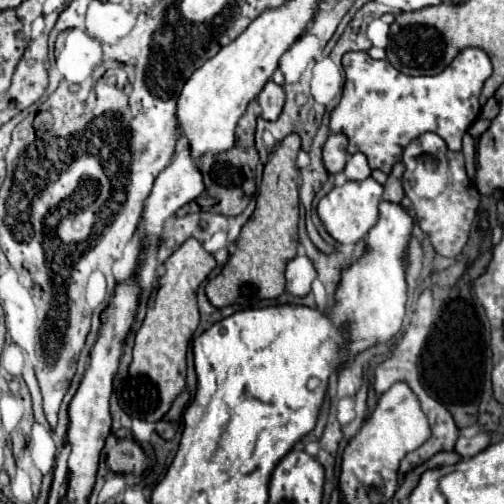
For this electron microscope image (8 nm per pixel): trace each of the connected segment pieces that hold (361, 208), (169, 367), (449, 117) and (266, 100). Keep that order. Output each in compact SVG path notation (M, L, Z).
M372 177L364 181L346 181L340 187L334 187L328 195L324 195L318 203L318 217L322 219L326 231L338 243L356 243L366 237L366 233L378 221L378 205L382 199L382 185Z
M190 237L166 259L164 267L166 273L160 277L154 305L148 309L148 315L136 333L134 361L130 363L128 371L128 401L120 403L130 417L152 423L160 421L168 413L172 401L186 387L186 351L200 321L196 289L216 267L216 259L202 247L198 239Z
M478 47L462 49L456 55L456 59L438 75L410 77L410 75L404 75L398 69L394 69L388 59L376 61L366 51L346 53L342 57L342 65L344 65L346 81L344 81L342 99L330 113L330 129L334 133L344 133L348 137L348 153L358 153L358 151L364 153L368 157L368 165L372 169L380 169L384 173L390 173L392 165L402 159L400 155L402 155L404 147L426 131L438 133L446 141L448 149L460 151L462 135L480 117L478 97L480 97L482 85L492 75L492 63L490 63L488 55Z
M268 81L264 85L264 89L258 93L256 101L262 107L262 117L268 121L278 119L278 115L282 113L284 107L284 89L280 85L276 85L274 81Z

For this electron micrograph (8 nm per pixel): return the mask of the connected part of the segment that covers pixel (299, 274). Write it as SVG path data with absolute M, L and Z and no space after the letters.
M298 253L294 259L286 263L286 291L304 297L310 291L314 279L316 279L316 269L308 257Z

